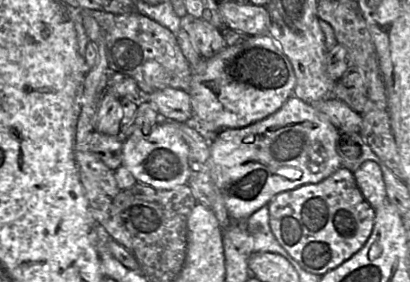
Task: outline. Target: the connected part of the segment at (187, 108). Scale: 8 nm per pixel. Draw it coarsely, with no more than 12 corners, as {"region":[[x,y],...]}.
{"region":[[156,90],[145,98],[161,119],[191,123],[188,92]]}

